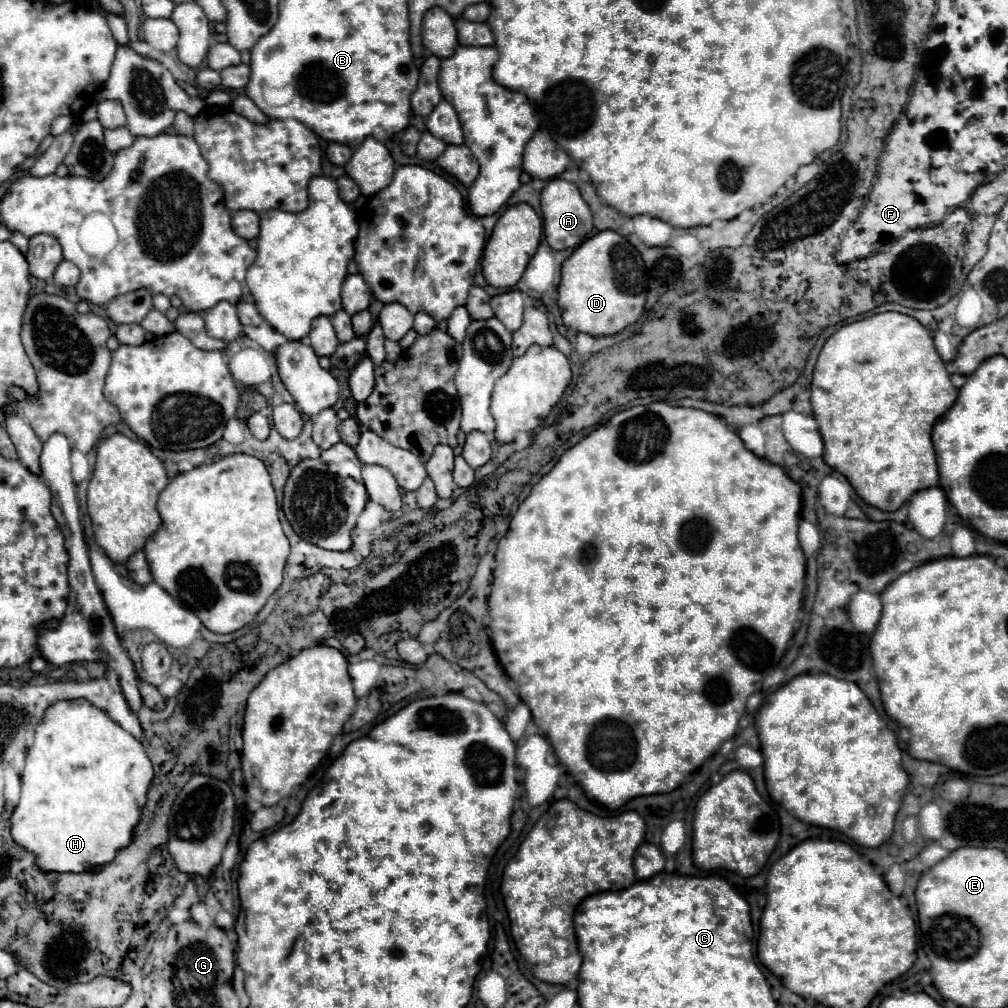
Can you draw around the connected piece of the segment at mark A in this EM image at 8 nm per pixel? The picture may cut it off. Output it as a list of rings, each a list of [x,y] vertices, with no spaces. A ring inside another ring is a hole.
[[[552,178],[542,190],[542,216],[544,216],[544,236],[552,250],[576,248],[586,240],[592,230],[592,212],[584,202],[580,190],[562,178]]]

